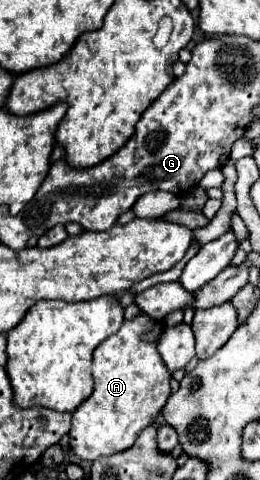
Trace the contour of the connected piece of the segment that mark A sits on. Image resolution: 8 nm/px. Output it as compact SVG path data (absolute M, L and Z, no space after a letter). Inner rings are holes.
M138 313L134 319L126 319L116 335L110 335L94 349L94 391L92 395L78 405L72 415L72 429L70 429L70 445L74 453L84 461L94 461L98 457L110 457L134 445L136 435L162 411L170 397L170 373L168 367L162 363L158 355L158 341L146 341L144 337L158 327L156 319Z

